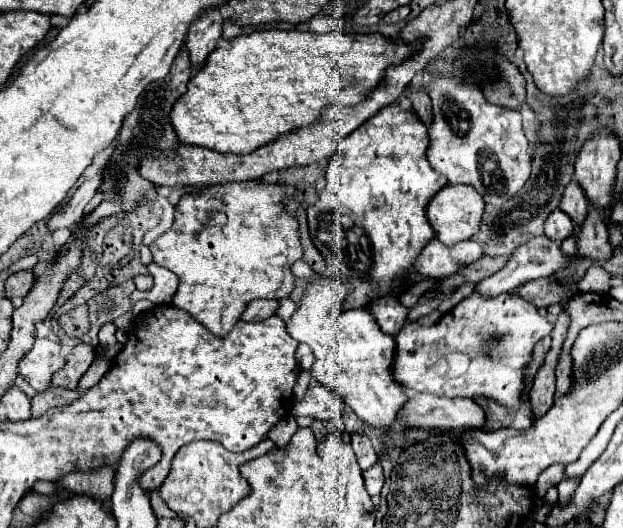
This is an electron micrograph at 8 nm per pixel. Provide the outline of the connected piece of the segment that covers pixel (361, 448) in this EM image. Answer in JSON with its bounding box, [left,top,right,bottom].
[352,432,378,470]

